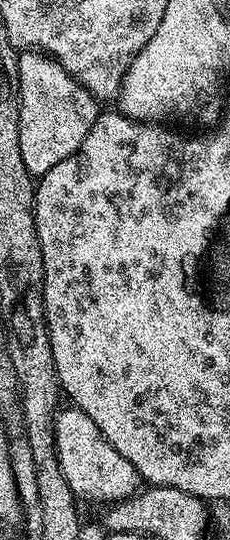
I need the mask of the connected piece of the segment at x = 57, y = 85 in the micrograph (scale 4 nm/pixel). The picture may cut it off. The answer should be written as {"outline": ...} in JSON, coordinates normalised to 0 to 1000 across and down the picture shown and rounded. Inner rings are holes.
{"outline":[[[96,93],[74,102],[74,167],[83,193],[83,274],[100,304],[126,322],[174,330],[243,304],[270,302],[357,270],[378,244],[439,209],[430,189],[404,174],[357,163],[265,120],[174,93]]]}

